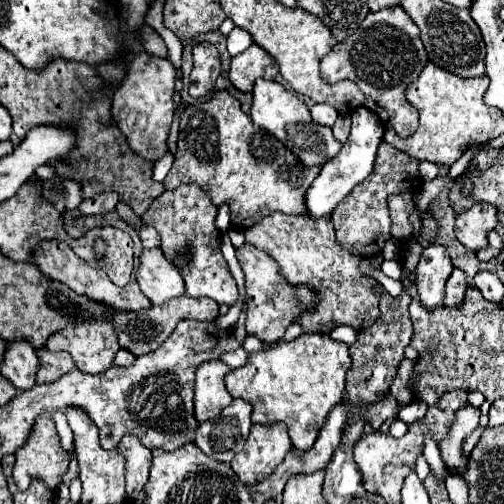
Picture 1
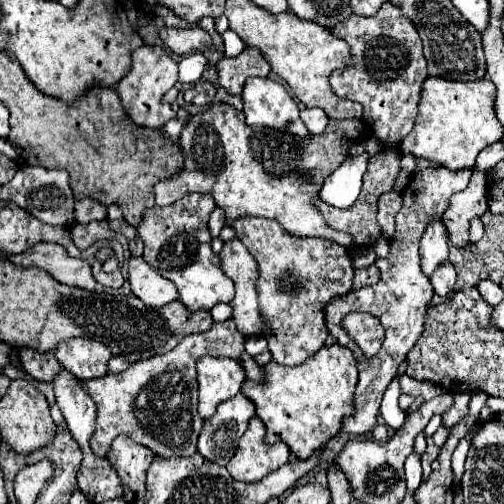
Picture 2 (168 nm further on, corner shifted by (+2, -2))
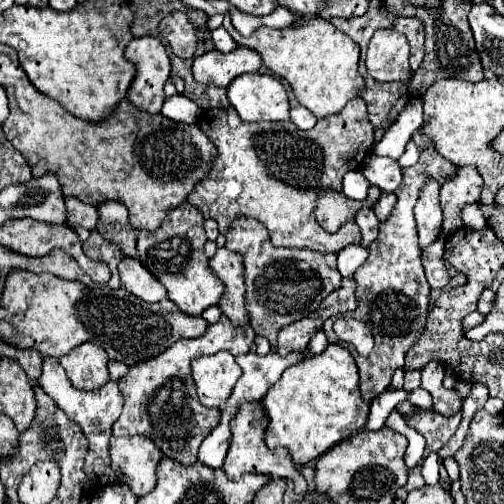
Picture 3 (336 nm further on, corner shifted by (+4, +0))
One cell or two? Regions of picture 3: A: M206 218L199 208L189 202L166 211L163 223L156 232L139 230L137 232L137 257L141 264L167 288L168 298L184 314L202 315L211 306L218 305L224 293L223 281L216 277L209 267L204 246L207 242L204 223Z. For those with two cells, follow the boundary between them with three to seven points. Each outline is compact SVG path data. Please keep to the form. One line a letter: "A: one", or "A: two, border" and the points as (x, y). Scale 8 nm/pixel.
A: one

